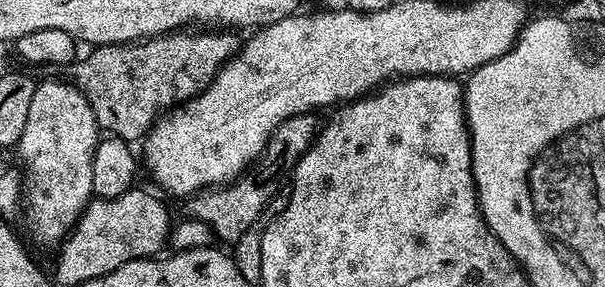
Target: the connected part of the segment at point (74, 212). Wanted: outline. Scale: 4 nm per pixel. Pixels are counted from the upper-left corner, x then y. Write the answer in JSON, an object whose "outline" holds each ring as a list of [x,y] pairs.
{"outline":[[[63,80],[41,81],[35,87],[24,134],[20,134],[16,145],[24,169],[26,228],[36,243],[53,246],[61,245],[69,236],[94,196],[92,158],[100,139],[88,98],[73,82]]]}

